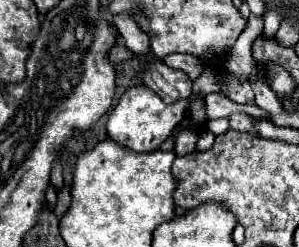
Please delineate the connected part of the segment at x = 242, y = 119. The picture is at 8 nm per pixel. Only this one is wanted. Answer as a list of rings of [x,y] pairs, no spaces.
[[[234,112],[232,116],[228,116],[228,120],[230,120],[230,128],[232,128],[232,130],[248,132],[248,134],[258,136],[258,130],[256,130],[258,118],[254,118],[254,116],[246,114],[246,112]]]

